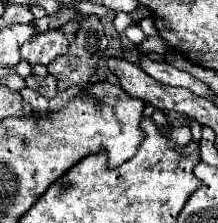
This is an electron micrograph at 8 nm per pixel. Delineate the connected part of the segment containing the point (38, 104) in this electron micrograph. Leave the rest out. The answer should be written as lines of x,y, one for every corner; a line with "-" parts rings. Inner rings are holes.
23,87
19,93
21,93
21,97
23,97
33,109
47,109
47,99
41,97
37,91
33,91
33,89
29,89
29,87

